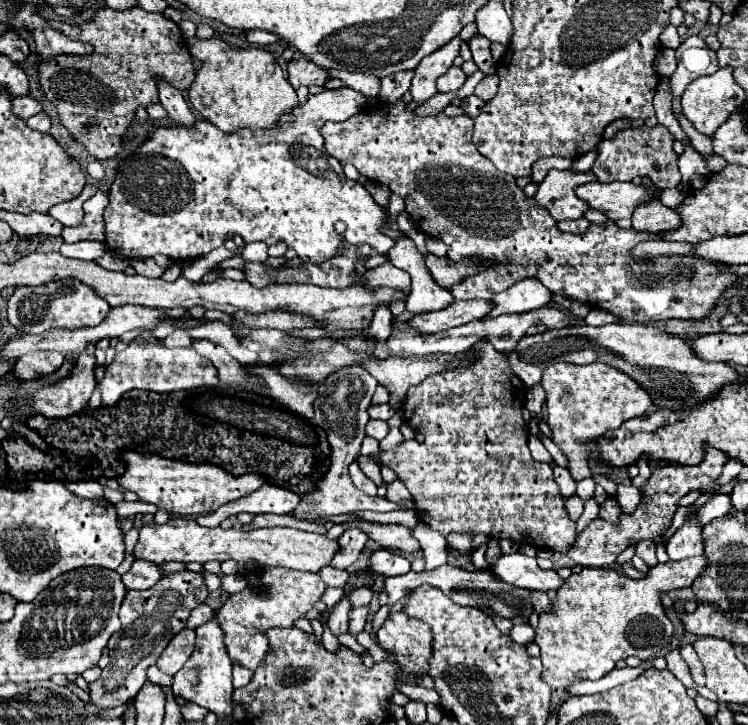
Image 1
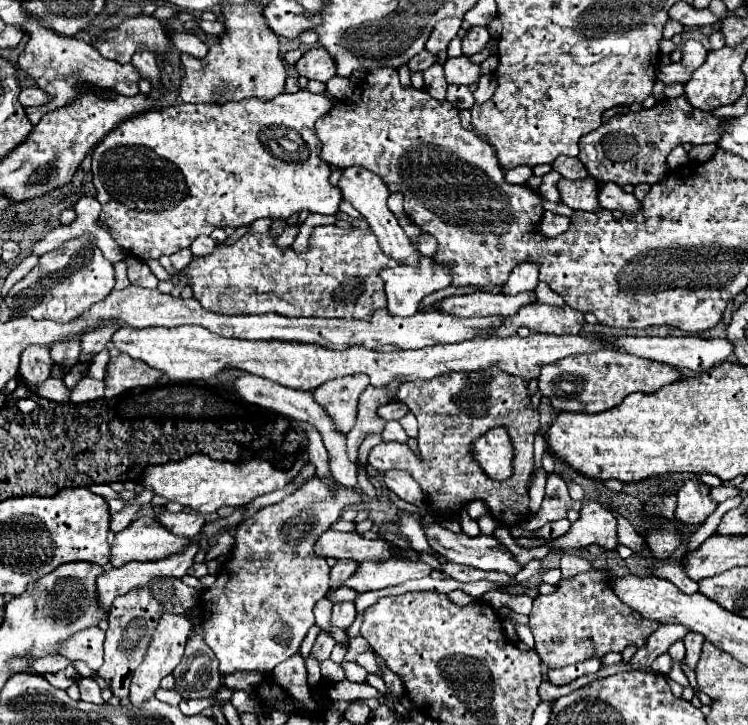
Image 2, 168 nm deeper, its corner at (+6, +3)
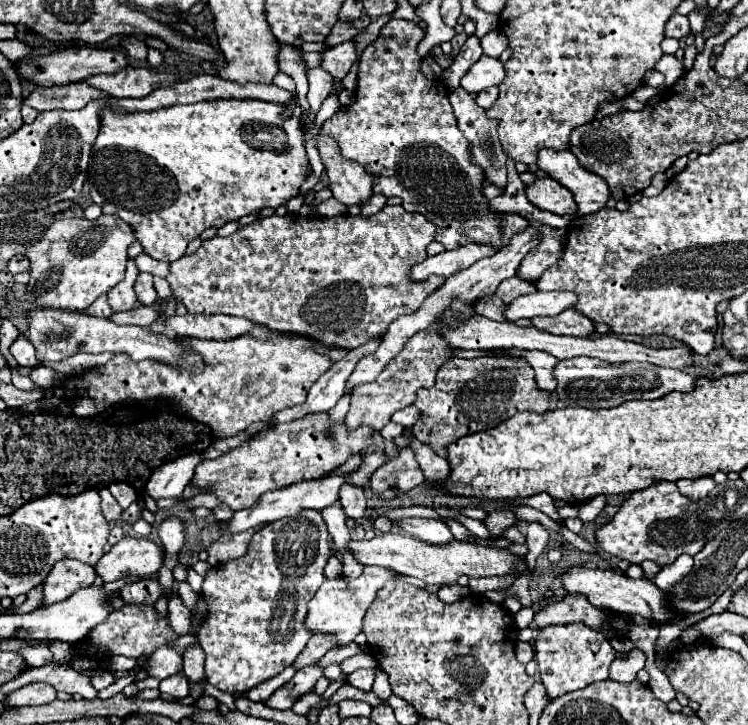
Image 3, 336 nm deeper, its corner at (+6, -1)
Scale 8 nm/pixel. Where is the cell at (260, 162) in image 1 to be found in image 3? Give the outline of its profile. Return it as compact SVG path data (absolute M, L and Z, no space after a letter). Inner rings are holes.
M218 99L218 101L202 101L196 105L172 105L166 109L158 109L158 111L150 111L150 113L116 113L110 109L104 109L102 113L102 127L98 133L96 143L92 145L92 155L90 155L90 167L88 167L88 183L90 183L90 195L92 201L96 205L102 207L102 211L106 215L116 215L120 219L124 219L134 235L136 241L144 247L144 253L148 253L150 257L164 261L164 263L172 263L176 259L180 259L186 251L186 245L190 241L194 241L204 229L218 229L230 221L238 221L244 215L250 215L254 211L262 211L266 207L280 207L286 205L292 197L296 197L300 193L302 183L312 175L312 167L306 155L306 147L304 147L304 131L302 131L302 115L304 115L304 107L302 105L282 105L282 103L266 103L260 99ZM290 111L288 117L284 117L284 113ZM150 157L150 159L146 159Z

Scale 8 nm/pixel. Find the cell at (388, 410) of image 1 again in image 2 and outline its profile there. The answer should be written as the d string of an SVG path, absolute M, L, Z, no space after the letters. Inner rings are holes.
M396 401L396 403L388 403L388 405L380 407L380 409L378 409L378 415L380 415L382 419L386 419L386 421L398 421L398 419L402 419L408 411L410 411L410 409L408 409L404 403Z

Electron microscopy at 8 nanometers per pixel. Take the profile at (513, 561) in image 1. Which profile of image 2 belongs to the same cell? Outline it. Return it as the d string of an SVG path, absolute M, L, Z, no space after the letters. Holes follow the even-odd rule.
M438 521L430 523L424 527L424 533L426 533L426 539L430 543L430 547L440 553L442 557L446 557L448 561L452 563L462 563L462 565L472 565L476 569L484 569L484 571L504 571L508 575L516 575L522 565L518 565L514 559L512 559L512 553L494 537L494 535L476 535L476 537L470 537L466 533L452 533L450 529L442 527Z

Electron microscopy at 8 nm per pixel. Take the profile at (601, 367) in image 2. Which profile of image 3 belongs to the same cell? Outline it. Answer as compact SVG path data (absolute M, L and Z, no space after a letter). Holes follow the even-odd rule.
M588 357L558 361L554 367L554 379L558 383L554 391L558 399L586 409L610 409L632 399L658 399L670 391L694 389L694 377L686 371L666 369L652 363L604 363Z

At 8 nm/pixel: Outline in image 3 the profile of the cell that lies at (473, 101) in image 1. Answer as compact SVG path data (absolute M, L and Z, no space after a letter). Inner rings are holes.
M498 87L484 89L484 91L480 91L480 93L476 95L476 103L478 103L480 107L484 107L484 109L492 107L492 103L494 103L496 99L498 99Z

